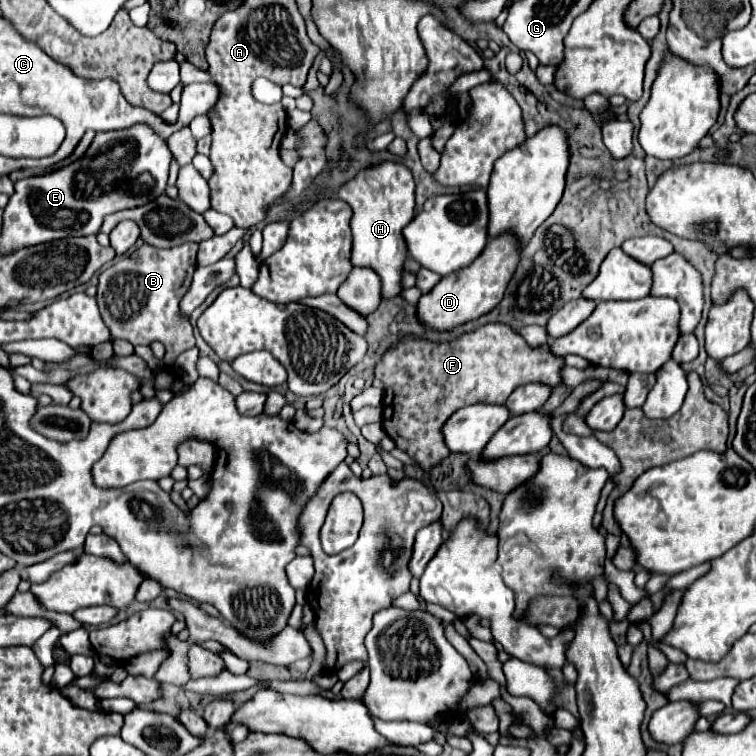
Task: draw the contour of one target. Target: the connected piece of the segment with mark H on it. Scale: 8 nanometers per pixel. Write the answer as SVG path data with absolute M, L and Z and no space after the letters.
M385 161L373 169L359 171L353 181L341 187L339 197L353 209L353 267L373 269L381 277L381 299L393 299L403 291L403 265L407 259L407 243L403 239L403 227L415 217L415 183L405 165Z

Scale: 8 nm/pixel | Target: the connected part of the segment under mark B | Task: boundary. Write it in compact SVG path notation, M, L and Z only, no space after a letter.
M185 243L179 247L171 247L171 249L157 249L157 247L141 245L139 249L135 249L133 255L121 259L113 267L105 269L99 275L97 305L99 305L99 311L101 311L105 325L111 331L111 337L113 339L125 339L133 345L147 345L147 347L153 341L161 341L167 347L167 355L163 359L165 365L175 363L175 357L179 353L183 353L185 349L191 349L195 345L195 337L193 337L189 321L185 317L181 317L181 313L179 313L179 301L183 299L185 291L189 289L191 275L197 269L195 257L197 257L197 243Z

